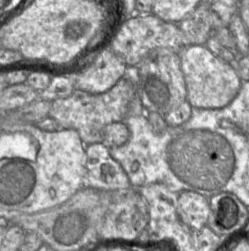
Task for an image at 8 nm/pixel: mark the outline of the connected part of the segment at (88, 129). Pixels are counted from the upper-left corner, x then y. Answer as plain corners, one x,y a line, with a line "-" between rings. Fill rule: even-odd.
124,77
111,89
100,94
76,89
70,96
52,101
49,117
55,119
63,129
77,130
85,145
102,143
103,129
111,123
123,122
135,93
135,85

